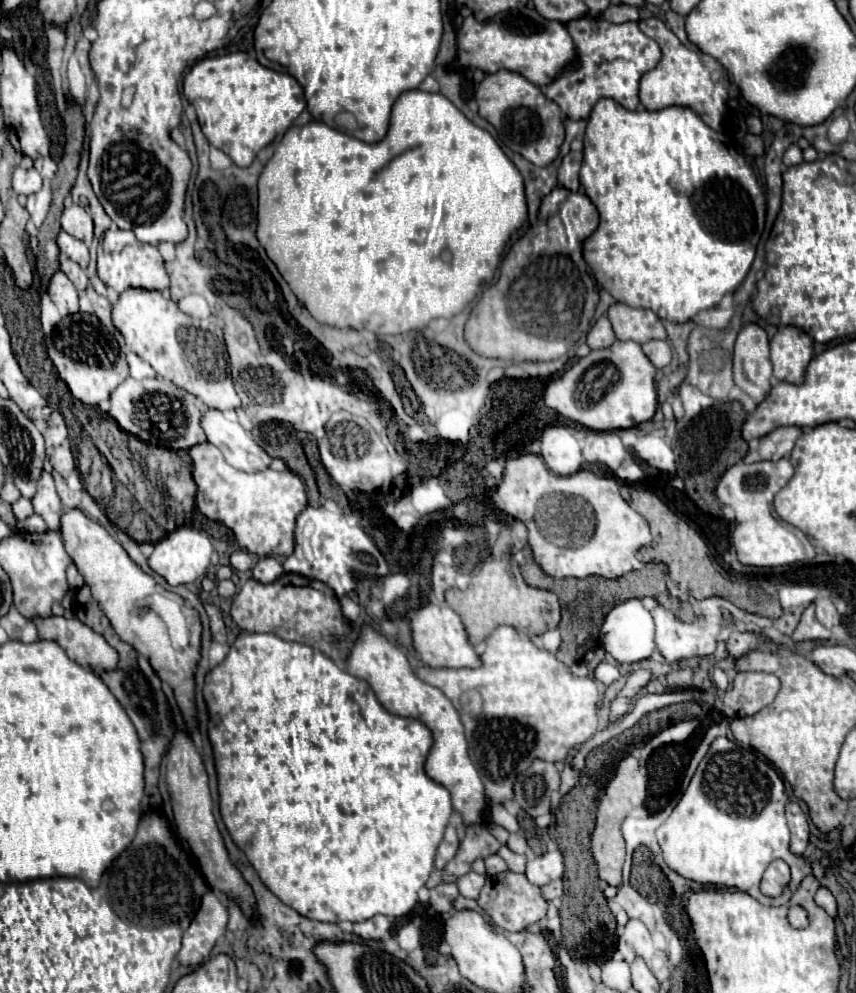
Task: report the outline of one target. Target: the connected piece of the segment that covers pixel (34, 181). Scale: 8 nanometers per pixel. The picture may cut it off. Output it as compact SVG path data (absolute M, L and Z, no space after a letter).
M16 168L14 170L14 180L12 180L12 186L16 190L16 194L34 194L42 188L42 176L36 168Z

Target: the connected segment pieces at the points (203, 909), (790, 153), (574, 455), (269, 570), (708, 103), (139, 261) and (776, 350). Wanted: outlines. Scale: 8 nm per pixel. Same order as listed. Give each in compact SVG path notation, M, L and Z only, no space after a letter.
M212 890L204 894L200 908L182 936L182 948L178 952L178 962L184 966L198 966L208 960L218 936L226 932L228 910L220 896Z
M792 144L786 152L784 152L784 164L786 166L794 166L794 164L800 164L802 162L802 150L797 144Z
M550 426L542 434L542 458L556 474L574 474L582 468L580 444L568 426Z
M272 556L260 558L256 562L256 566L252 568L252 578L260 580L262 584L270 584L272 580L278 580L282 574L284 574L282 564L276 558L272 558Z
M644 18L640 20L640 30L654 38L662 48L662 62L658 68L644 74L640 82L640 102L646 110L662 110L668 106L688 106L692 108L712 130L726 132L724 118L728 112L728 88L730 76L724 66L714 60L712 56L700 50L688 50L676 34L658 18Z
M110 228L104 234L102 248L98 248L98 276L106 286L114 288L118 294L122 294L128 288L164 292L170 282L158 248L138 242L132 230L120 230L120 228Z
M784 326L770 342L770 362L778 382L802 384L806 366L814 356L812 338L794 326Z

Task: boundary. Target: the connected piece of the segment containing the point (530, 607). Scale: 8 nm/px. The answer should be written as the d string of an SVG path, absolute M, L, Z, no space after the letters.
M508 558L500 560L486 560L478 574L474 574L472 584L466 590L448 590L446 592L446 604L460 614L468 638L472 644L480 644L486 640L486 636L502 624L514 626L516 630L536 636L550 628L556 628L560 624L560 604L556 594L550 590L532 588L524 582L520 574L514 572L514 566Z

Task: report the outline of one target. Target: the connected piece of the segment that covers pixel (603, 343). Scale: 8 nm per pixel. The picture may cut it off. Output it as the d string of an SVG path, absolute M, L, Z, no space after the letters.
M602 314L602 316L596 320L596 324L590 328L590 332L588 332L588 346L590 346L592 350L596 350L596 348L606 348L606 346L610 346L614 340L616 340L616 336L614 336L614 332L612 332L610 320L608 320L606 314Z

